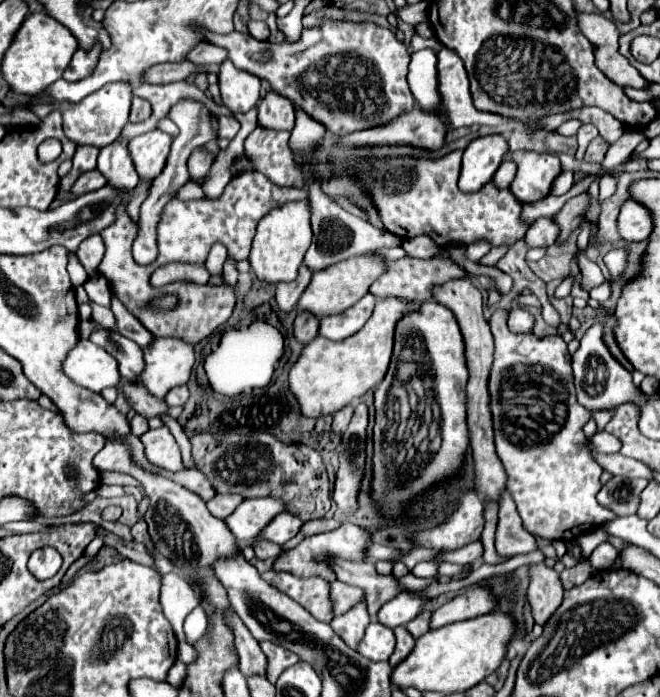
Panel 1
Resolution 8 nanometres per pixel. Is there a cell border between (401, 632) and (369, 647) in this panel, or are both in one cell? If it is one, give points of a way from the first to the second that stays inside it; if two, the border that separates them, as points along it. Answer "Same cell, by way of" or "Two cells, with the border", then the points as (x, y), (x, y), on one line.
Two cells, with the border (388, 661), (389, 657), (391, 657), (391, 655), (393, 654), (396, 645), (396, 637), (394, 634), (394, 630)

